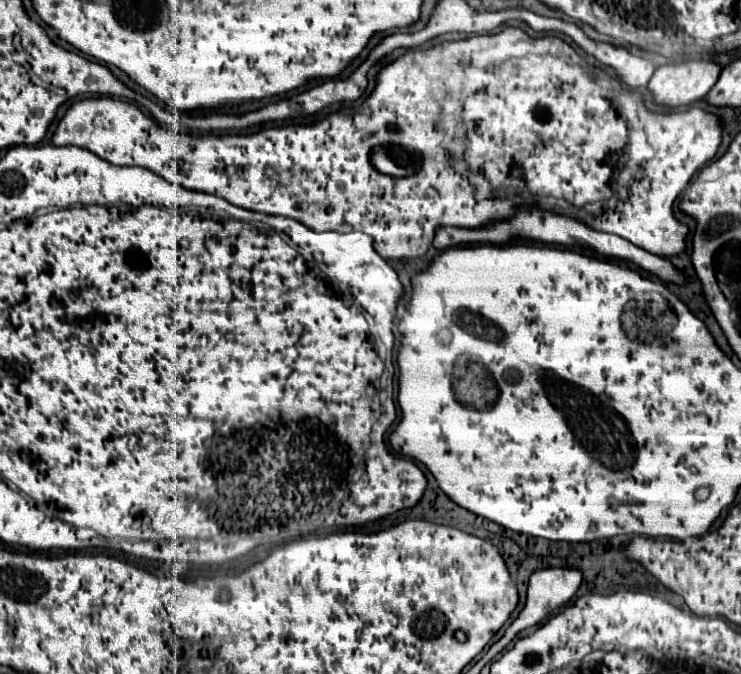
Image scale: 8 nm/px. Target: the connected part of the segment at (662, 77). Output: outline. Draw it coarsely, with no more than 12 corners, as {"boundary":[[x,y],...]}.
{"boundary":[[714,60],[660,66],[648,88],[660,104],[686,106],[710,92]]}

